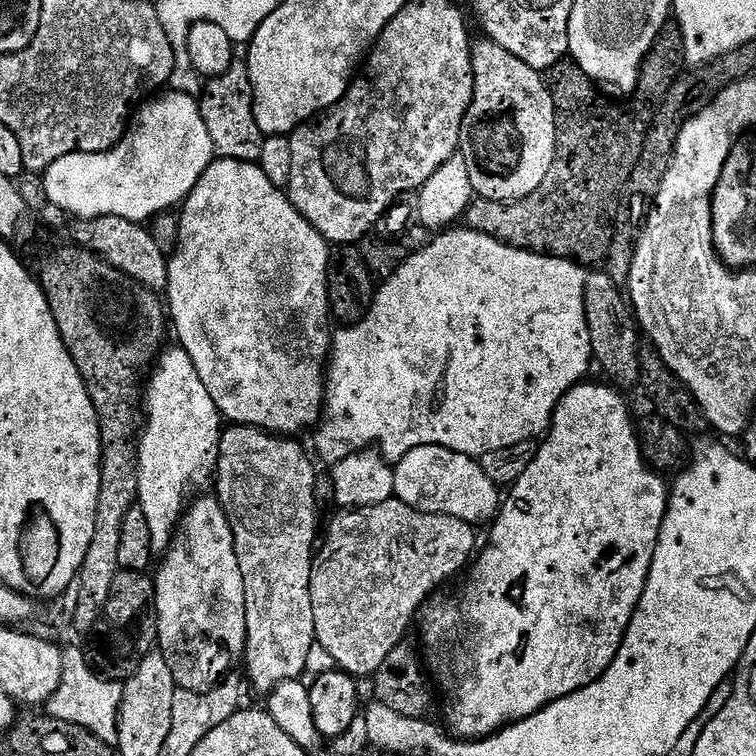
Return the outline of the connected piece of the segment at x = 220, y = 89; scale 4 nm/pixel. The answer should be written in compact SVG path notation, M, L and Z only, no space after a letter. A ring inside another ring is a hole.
M234 62L227 72L219 78L212 78L198 96L202 122L206 122L206 130L210 130L210 138L217 153L226 160L259 161L265 135L258 130L258 122L254 122L252 101L248 87L248 70L243 63Z

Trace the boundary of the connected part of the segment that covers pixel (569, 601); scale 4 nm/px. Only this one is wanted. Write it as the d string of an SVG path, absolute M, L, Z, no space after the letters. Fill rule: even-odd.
M588 383L576 384L562 398L562 402L558 402L552 415L552 424L539 441L535 458L530 462L530 466L526 466L522 478L518 478L515 484L507 489L500 510L496 513L496 519L491 521L492 533L488 536L488 545L479 549L474 563L467 569L460 593L457 596L447 596L444 590L437 591L425 600L418 613L420 640L424 643L422 660L434 680L436 675L435 683L438 688L440 683L440 688L448 699L444 704L443 723L453 737L475 740L490 736L493 732L500 731L505 724L524 720L536 712L541 712L546 705L553 704L555 700L574 694L579 688L585 688L587 684L595 682L608 669L610 662L614 662L632 621L634 610L640 604L654 558L658 534L662 530L664 516L668 513L670 488L666 480L664 484L665 477L661 473L650 470L640 446L637 425L634 420L632 424L628 404L619 396L621 393L607 383Z

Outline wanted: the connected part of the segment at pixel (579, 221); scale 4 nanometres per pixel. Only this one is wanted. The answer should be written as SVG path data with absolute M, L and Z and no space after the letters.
M661 27L654 46L640 66L640 80L636 83L636 91L623 102L609 102L604 98L596 100L597 89L591 78L571 59L565 58L548 69L546 83L556 111L556 153L550 166L550 174L542 178L542 186L538 186L534 194L521 200L513 200L507 206L499 200L473 199L466 213L467 227L487 236L496 236L510 246L524 248L528 252L574 260L581 266L603 265L607 261L614 234L622 186L626 186L626 180L630 178L631 171L642 154L642 146L646 142L657 103L668 93L670 86L682 72L682 34L679 27L671 27Z

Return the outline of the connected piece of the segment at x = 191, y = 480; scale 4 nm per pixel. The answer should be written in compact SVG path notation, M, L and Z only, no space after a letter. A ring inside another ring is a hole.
M168 346L161 351L142 392L142 416L144 421L136 450L136 499L150 525L152 551L160 554L171 545L178 531L192 484L204 484L207 480L209 483L220 462L222 417L184 348Z

